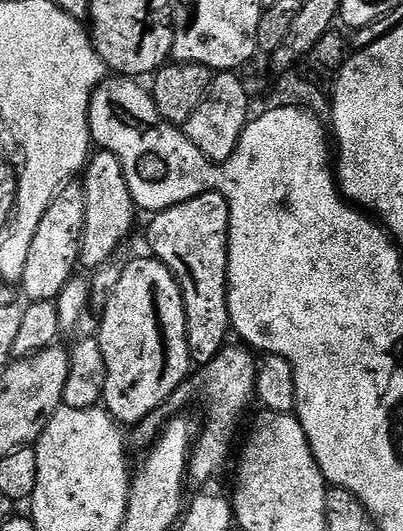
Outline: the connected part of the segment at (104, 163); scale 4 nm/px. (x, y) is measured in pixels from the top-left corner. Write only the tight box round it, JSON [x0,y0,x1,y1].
[79,150,137,270]

